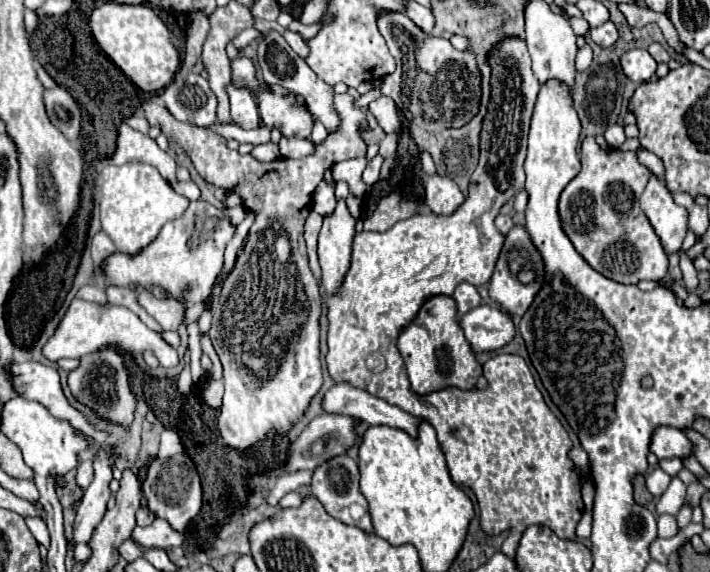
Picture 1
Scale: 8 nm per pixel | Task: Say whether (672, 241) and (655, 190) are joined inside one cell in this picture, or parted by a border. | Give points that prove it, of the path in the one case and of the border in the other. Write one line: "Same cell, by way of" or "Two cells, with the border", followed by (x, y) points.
Same cell, by way of (669, 241), (668, 202)

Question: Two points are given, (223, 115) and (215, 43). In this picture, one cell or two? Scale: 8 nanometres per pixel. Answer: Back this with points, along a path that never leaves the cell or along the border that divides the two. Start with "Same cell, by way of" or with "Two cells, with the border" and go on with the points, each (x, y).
Same cell, by way of (223, 112), (208, 46)

